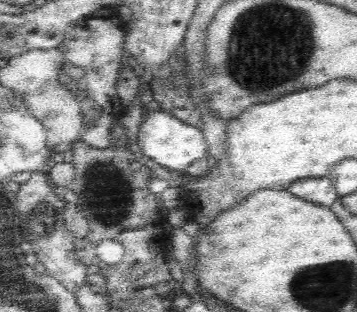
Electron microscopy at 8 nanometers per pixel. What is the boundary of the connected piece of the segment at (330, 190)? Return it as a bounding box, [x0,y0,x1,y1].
[288,177,340,208]

